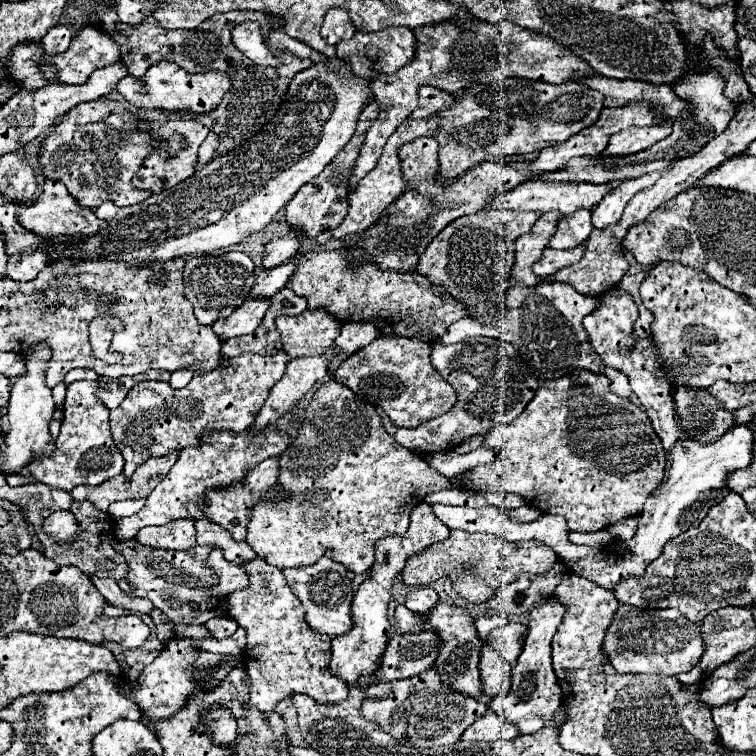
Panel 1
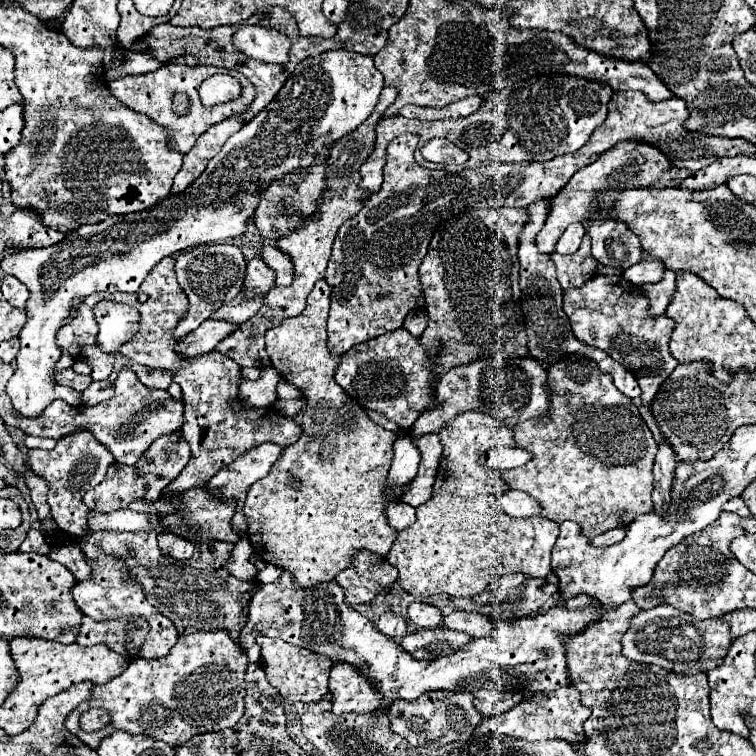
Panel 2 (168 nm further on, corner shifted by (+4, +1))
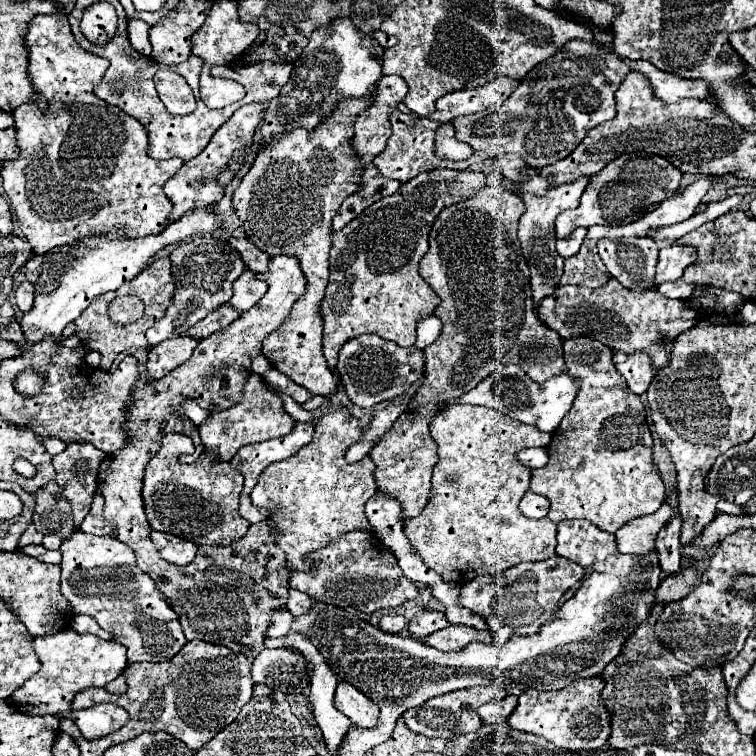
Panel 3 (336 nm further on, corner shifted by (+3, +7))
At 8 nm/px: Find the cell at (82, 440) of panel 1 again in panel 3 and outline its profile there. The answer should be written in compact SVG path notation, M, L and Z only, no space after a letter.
M70 443L64 453L54 457L56 483L62 487L64 495L72 503L74 525L80 527L82 519L90 511L92 493L96 491L98 467L106 453L100 453L94 445Z

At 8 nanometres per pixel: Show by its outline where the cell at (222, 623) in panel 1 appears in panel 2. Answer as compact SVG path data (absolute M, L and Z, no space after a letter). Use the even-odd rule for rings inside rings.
M225 629L181 635L169 655L161 659L133 659L119 677L97 685L91 701L75 707L75 711L65 719L65 725L91 749L97 749L99 739L109 735L113 729L161 739L173 747L185 743L197 733L229 729L243 715L243 673L247 663L247 653L233 643ZM93 707L107 709L111 723L99 731L87 733L81 729L79 717Z

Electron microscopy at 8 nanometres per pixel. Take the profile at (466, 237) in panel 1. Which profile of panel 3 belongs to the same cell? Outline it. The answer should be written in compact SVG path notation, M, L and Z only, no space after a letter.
M500 181L486 183L480 193L470 199L464 199L456 205L444 207L436 217L436 223L430 231L430 249L420 261L420 277L434 289L434 293L442 299L436 307L436 317L442 319L440 337L424 351L426 355L426 377L424 383L416 389L416 397L408 403L400 421L392 427L392 433L380 441L376 449L372 449L370 459L374 461L374 481L378 491L386 497L392 497L402 507L402 517L416 517L428 503L430 495L430 475L432 467L438 461L436 443L430 437L428 425L434 415L446 405L446 401L460 399L464 393L474 389L480 381L484 381L490 373L494 373L500 365L518 365L526 371L526 375L544 383L546 379L566 373L568 367L564 363L562 339L556 331L548 329L534 311L532 289L530 289L530 269L522 255L520 241L516 237L516 225L520 215L524 213L524 201L516 193L508 193L508 189Z

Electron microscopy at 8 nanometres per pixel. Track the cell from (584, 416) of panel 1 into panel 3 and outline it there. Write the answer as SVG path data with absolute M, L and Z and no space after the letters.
M590 337L564 341L564 361L568 365L568 373L580 381L580 393L556 429L552 443L546 447L550 457L548 465L544 469L534 469L530 481L530 489L534 493L550 499L550 521L560 523L566 519L588 519L606 533L616 533L628 521L654 513L666 499L664 483L652 461L652 435L646 423L644 403L628 389L624 377L620 377L614 367L612 355L614 351L608 345Z

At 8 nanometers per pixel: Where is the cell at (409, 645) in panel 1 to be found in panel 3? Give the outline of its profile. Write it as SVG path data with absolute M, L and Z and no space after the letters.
M450 625L446 629L442 629L440 633L434 633L432 637L426 637L424 643L440 649L440 651L462 651L466 649L472 641L480 641L480 643L492 643L492 631L478 631L478 629L468 629L462 625Z

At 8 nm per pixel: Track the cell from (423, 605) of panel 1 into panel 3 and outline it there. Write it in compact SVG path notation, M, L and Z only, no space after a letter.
M424 609L424 611L418 611L416 617L410 621L408 631L410 631L416 639L424 641L428 635L432 635L434 631L440 631L440 629L444 629L444 627L448 627L448 621L446 621L446 615L444 615L444 613Z

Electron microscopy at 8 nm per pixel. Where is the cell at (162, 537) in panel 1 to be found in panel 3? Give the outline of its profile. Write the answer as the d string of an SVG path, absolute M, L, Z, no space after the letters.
M152 531L150 537L156 543L156 547L160 549L162 559L166 559L174 565L188 565L196 557L198 547L182 537L176 537L170 533L160 533L160 531Z

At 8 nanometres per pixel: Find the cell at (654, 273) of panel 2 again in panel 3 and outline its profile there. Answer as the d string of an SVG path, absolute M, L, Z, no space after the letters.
M668 245L660 249L660 261L656 267L656 285L666 281L678 281L688 265L694 265L698 251L688 245Z

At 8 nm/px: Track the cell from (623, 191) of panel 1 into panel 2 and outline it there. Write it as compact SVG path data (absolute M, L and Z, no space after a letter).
M593 219L587 223L587 235L593 241L591 255L603 265L627 269L641 259L637 235L619 221Z

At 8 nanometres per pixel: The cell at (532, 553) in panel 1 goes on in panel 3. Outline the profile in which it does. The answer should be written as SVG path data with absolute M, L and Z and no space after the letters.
M448 405L434 417L430 435L438 445L430 499L416 519L404 521L404 533L426 567L450 583L464 585L474 577L496 575L522 561L554 557L556 525L550 519L522 517L518 509L532 471L516 461L520 449L548 447L552 433L540 433L490 407Z

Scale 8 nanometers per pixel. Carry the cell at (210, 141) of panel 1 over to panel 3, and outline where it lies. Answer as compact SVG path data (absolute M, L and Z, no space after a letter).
M250 103L250 105L246 105L246 107L240 107L240 109L226 121L226 125L220 127L220 129L214 133L214 137L210 139L210 143L206 145L206 149L204 149L198 157L186 161L186 163L180 167L180 171L166 183L164 193L166 193L166 197L172 201L172 211L170 211L170 215L168 215L168 223L178 221L178 219L180 219L184 213L188 213L188 211L206 209L206 207L218 203L218 201L224 197L224 187L218 183L218 175L228 169L230 159L232 159L232 153L234 153L236 149L246 149L248 145L252 145L252 137L254 137L256 129L258 129L258 123L260 123L260 119L262 119L264 109L266 109L264 103Z

